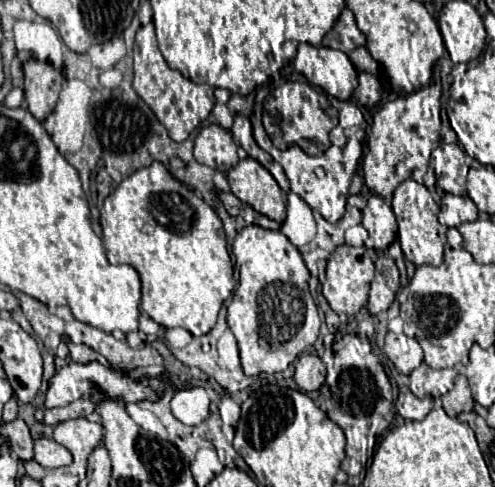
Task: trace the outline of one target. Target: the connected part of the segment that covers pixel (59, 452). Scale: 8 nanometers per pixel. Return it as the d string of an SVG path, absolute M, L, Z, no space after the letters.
M39 438L35 440L35 456L33 456L43 468L59 468L63 464L71 464L71 454L67 448L57 444L55 440Z

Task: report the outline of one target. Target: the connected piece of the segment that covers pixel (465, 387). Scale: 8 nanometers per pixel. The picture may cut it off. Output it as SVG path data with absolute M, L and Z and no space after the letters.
M457 374L455 378L455 386L441 396L443 400L443 410L447 412L447 416L455 418L457 414L461 412L471 412L473 406L475 406L475 400L471 396L471 390L469 390L469 382L465 378L465 374Z

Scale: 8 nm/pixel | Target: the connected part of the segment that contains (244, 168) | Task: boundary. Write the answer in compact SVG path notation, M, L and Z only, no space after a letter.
M243 158L229 170L231 192L249 204L253 210L265 214L271 220L285 220L287 194L279 188L275 178L267 168L263 168L253 158Z

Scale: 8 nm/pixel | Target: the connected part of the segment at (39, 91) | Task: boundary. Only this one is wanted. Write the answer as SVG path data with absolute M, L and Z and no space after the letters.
M29 58L23 64L23 72L25 72L27 110L37 120L43 122L53 112L59 100L59 92L65 82L65 74L53 64L39 62L35 58Z

